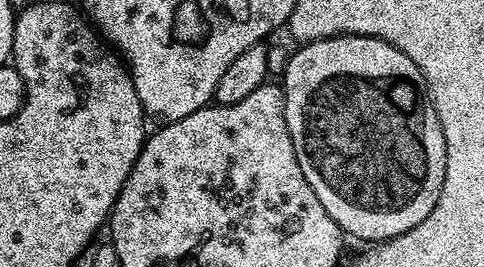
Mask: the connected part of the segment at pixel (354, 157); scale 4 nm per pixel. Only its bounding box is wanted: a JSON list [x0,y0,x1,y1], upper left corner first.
[282,35,446,245]

